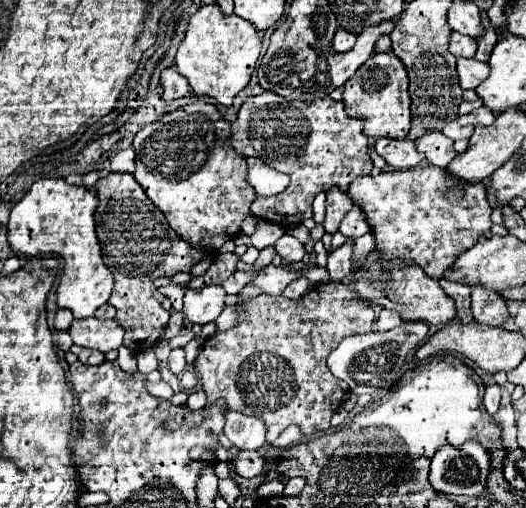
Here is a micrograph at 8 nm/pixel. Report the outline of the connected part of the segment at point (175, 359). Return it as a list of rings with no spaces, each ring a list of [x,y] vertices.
[[[174,348],[172,354],[170,354],[168,364],[170,364],[170,370],[174,374],[180,374],[184,370],[184,366],[186,366],[186,362],[184,362],[184,348]]]

